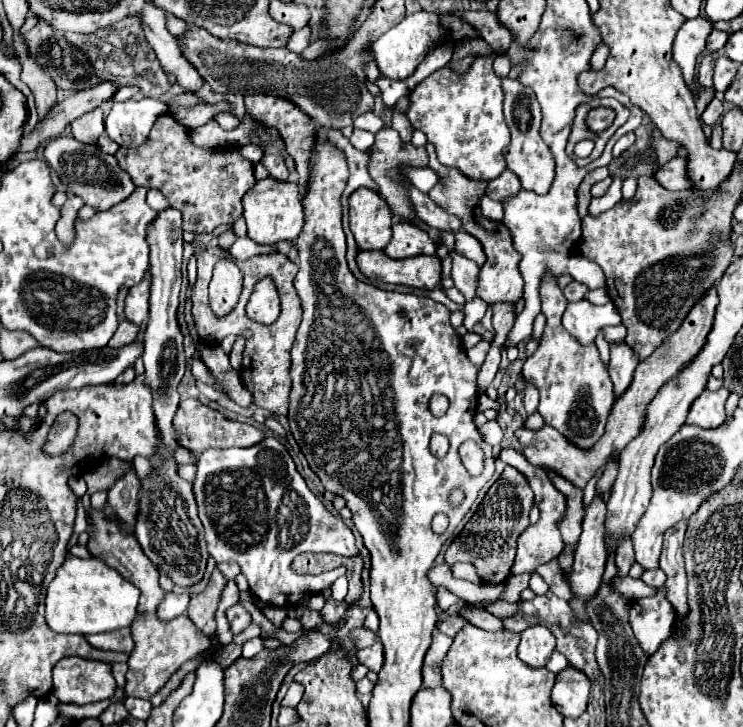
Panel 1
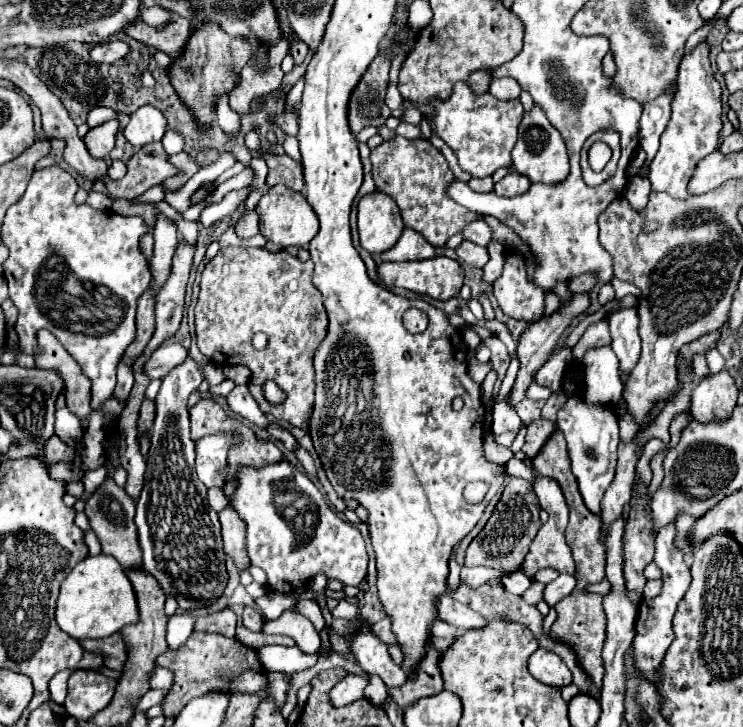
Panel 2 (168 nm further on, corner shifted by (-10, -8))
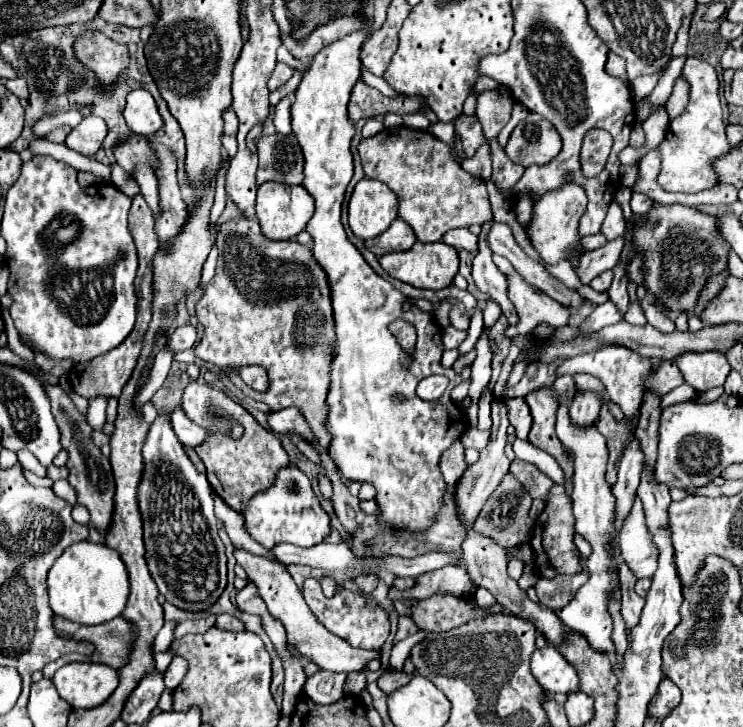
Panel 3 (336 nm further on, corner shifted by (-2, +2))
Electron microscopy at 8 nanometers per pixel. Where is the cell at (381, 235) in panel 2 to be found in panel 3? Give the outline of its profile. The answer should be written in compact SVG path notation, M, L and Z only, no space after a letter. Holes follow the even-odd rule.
M364 178L356 184L348 204L348 224L354 236L362 240L380 236L384 230L388 230L388 226L396 220L396 216L398 216L398 200L396 200L396 194L386 184L370 178Z

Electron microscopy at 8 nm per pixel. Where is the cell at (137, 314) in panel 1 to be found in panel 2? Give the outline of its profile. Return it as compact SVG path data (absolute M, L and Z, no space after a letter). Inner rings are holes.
M158 212L158 220L154 226L154 258L152 258L152 276L156 288L162 288L164 280L168 278L168 266L172 264L172 256L178 244L178 232L174 222Z

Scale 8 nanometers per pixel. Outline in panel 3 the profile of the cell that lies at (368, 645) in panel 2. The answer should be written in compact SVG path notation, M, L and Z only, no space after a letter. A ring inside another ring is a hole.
M306 580L302 594L304 594L310 610L326 626L326 630L330 630L332 634L344 638L350 646L364 648L364 650L380 650L382 644L386 642L388 632L390 632L388 612L378 608L372 600L364 598L360 592L342 590L340 594L336 594L332 598L326 598L322 594L322 588L320 588L320 584L316 580Z

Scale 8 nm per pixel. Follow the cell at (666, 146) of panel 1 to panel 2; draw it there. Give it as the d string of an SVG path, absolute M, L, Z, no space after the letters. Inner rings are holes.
M702 42L680 64L678 90L672 102L672 118L668 122L668 128L660 136L660 148L648 172L652 190L666 192L678 200L686 200L692 196L688 192L688 182L698 162L718 150L718 136L722 130L720 98L722 98L722 90L720 90L718 80L714 78L714 72L708 60L708 44Z

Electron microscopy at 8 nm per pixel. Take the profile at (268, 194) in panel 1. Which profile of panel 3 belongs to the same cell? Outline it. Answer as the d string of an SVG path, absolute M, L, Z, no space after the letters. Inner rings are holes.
M266 182L266 184L258 186L256 216L258 216L262 232L270 240L292 240L292 238L296 238L306 228L312 214L314 214L314 200L304 190L304 186L288 186L288 184L280 184L280 182Z

